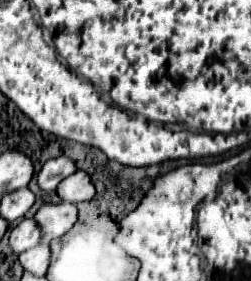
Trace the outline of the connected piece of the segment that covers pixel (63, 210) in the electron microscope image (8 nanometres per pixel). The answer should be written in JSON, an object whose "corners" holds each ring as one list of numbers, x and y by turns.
{"corners":[[65,201,57,205,45,203,35,213,35,219,43,229,43,243,49,243,53,237,61,237,73,227,77,221,77,205]]}

